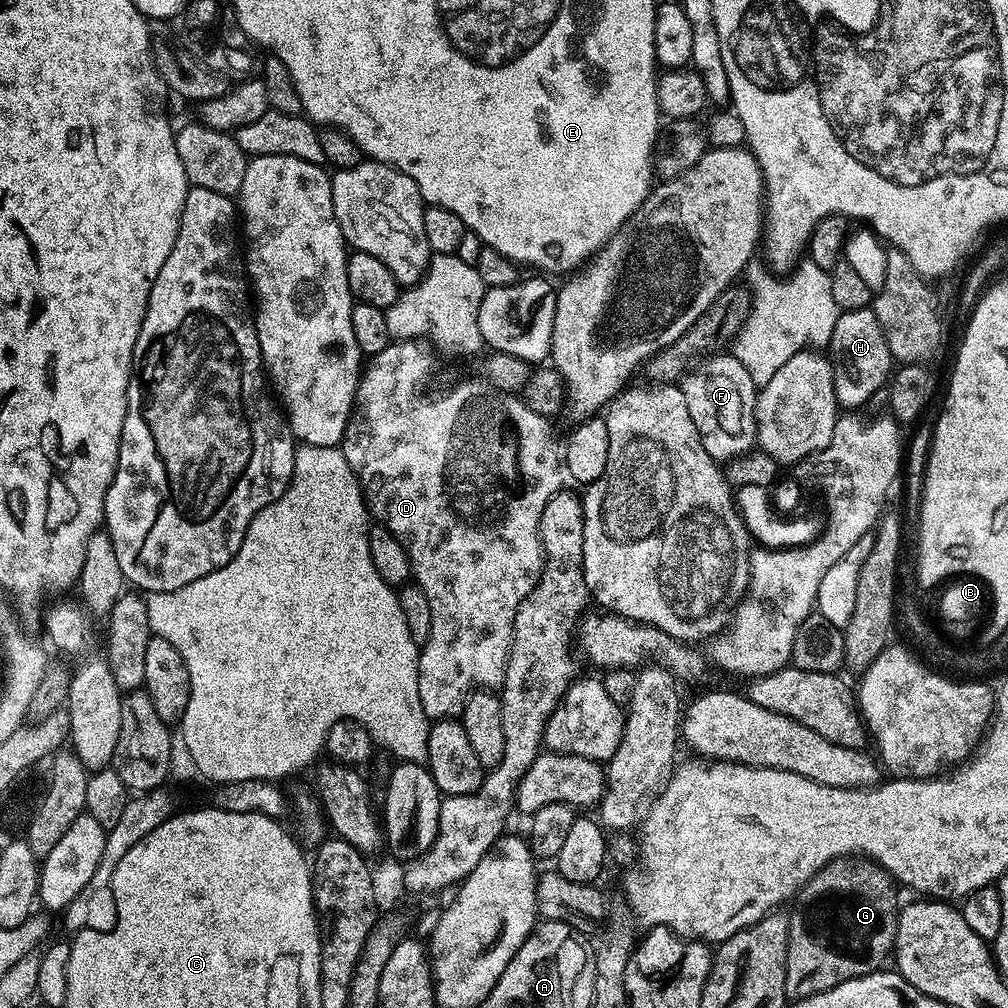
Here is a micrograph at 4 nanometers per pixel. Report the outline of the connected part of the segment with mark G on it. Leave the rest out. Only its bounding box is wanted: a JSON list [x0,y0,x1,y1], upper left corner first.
[784,858,898,1001]

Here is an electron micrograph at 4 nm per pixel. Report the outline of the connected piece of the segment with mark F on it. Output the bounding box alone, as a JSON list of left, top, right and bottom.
[678,354,758,462]

